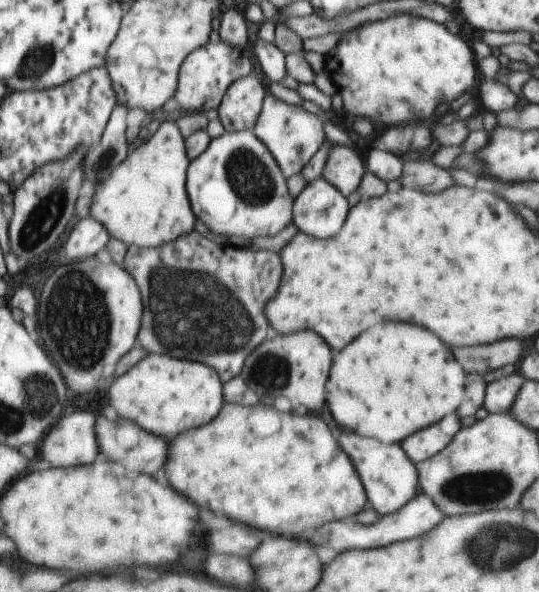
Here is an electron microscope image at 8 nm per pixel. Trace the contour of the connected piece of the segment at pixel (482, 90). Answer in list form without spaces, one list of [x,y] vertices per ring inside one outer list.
[[[502,78],[496,80],[481,79],[478,89],[478,99],[488,112],[497,113],[502,110],[514,109],[518,96],[510,91]]]

